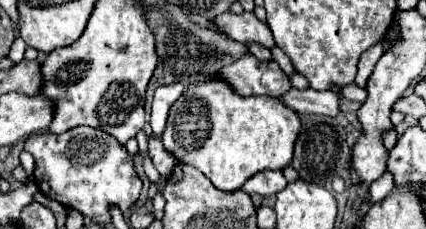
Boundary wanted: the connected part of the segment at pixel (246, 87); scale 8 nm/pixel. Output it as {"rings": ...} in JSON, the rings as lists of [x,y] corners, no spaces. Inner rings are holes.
{"rings":[[[246,54],[234,64],[224,66],[212,78],[222,78],[236,94],[242,96],[270,96],[270,90],[262,84],[262,76],[274,66],[274,62],[260,62],[252,54]]]}

